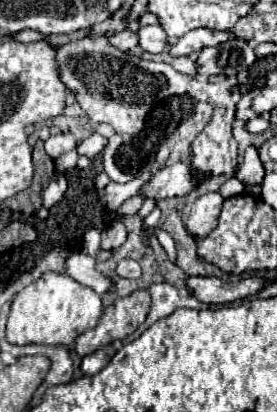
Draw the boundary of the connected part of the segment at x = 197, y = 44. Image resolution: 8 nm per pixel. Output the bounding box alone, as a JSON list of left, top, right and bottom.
[170,28,234,56]

